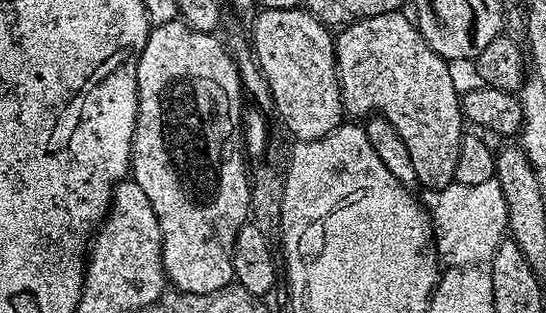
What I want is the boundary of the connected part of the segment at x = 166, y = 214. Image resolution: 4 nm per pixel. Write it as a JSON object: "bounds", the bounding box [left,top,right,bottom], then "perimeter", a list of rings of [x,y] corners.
{"bounds":[130,20,251,294],"perimeter":[[[183,20],[170,24],[151,27],[148,31],[146,48],[142,48],[140,58],[136,61],[136,83],[138,84],[138,116],[132,137],[132,165],[130,178],[146,192],[150,200],[150,208],[154,208],[154,216],[158,216],[158,224],[162,228],[162,260],[164,261],[164,276],[169,283],[172,282],[181,294],[205,294],[218,292],[223,286],[233,285],[232,253],[234,252],[234,236],[249,221],[249,206],[251,204],[250,173],[246,161],[244,139],[242,137],[242,85],[240,82],[239,68],[230,53],[229,47],[223,46],[216,39],[215,33],[207,34],[198,32],[194,27]]]}

